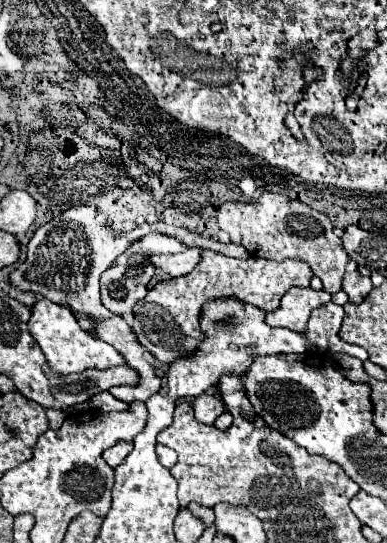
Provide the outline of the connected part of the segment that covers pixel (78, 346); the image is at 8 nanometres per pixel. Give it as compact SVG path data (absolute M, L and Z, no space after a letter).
M39 299L33 305L33 313L29 319L29 333L39 343L47 365L53 373L59 375L71 375L71 373L83 373L87 369L111 369L119 365L127 365L123 361L123 355L109 343L101 341L99 337L93 337L93 333L87 333L79 321L75 321L75 315L71 309L57 305L47 299Z

